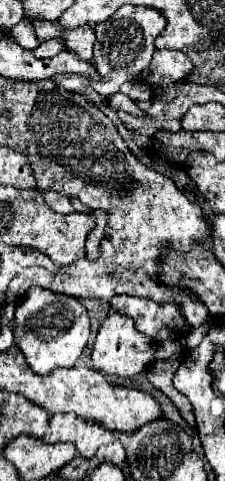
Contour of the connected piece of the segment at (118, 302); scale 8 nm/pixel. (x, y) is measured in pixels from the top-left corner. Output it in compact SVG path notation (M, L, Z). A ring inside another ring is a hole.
M118 295L118 297L112 297L110 305L114 311L130 315L134 319L136 329L156 341L164 341L166 337L170 337L170 333L188 331L184 317L180 315L178 307L172 303L160 305L144 297Z

